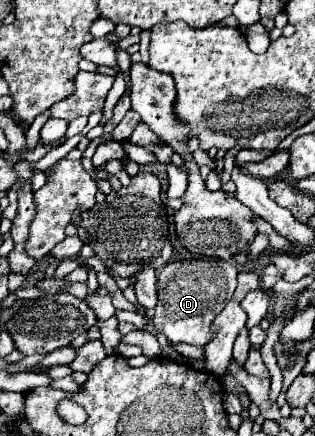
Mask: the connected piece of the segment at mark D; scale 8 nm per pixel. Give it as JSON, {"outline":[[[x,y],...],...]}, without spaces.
{"outline":[[[181,259],[167,263],[157,279],[159,303],[155,307],[153,325],[171,343],[187,343],[205,347],[213,337],[211,321],[231,301],[237,287],[237,265],[221,259]]]}

